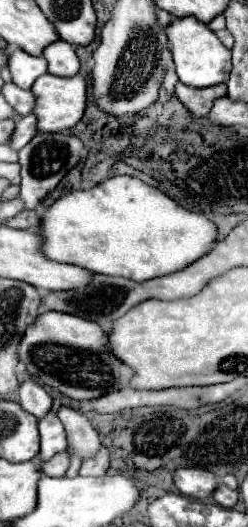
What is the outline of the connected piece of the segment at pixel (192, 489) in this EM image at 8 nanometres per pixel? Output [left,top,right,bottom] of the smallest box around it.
[175,469,219,499]

